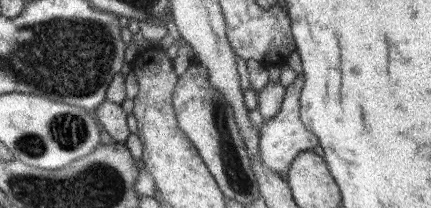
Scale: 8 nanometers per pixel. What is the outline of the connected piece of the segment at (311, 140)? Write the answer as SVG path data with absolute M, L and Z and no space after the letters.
M299 74L285 88L282 104L279 111L267 123L262 123L259 128L259 153L263 165L276 174L285 175L292 159L302 151L312 151L318 144L318 139L303 127L299 117L298 97L303 86L302 75Z

